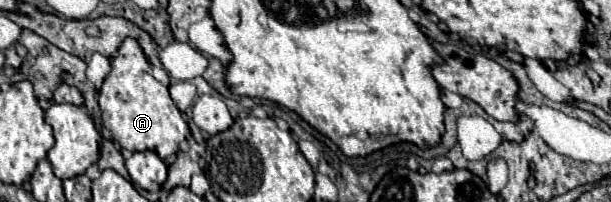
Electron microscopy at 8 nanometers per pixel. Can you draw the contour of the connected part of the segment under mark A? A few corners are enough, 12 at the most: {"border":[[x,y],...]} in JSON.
{"border":[[135,39],[99,91],[103,127],[161,159],[189,133]]}

